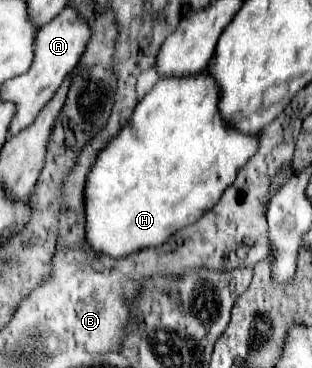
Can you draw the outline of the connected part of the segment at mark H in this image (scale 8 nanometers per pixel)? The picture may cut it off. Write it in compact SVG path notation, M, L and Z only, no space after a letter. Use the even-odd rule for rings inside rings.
M207 70L193 74L193 76L181 76L181 78L161 78L147 94L145 98L137 104L131 120L123 126L123 130L119 132L119 136L115 136L107 148L99 154L97 164L93 166L93 170L87 176L87 186L85 186L85 212L87 212L87 242L89 246L93 246L99 252L111 254L113 258L121 258L121 254L129 254L135 250L143 250L143 248L151 248L151 246L161 246L163 242L167 242L167 238L171 234L175 234L177 230L193 224L195 220L199 220L207 210L211 210L221 194L235 182L237 172L249 162L249 158L257 152L259 146L259 138L257 134L243 134L237 128L231 128L219 112L219 86L215 84L215 78L211 74L207 74Z

